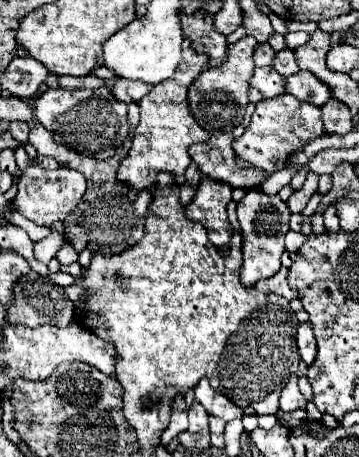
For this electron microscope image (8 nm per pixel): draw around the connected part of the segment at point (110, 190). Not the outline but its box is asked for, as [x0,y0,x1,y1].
[30,125,152,255]

